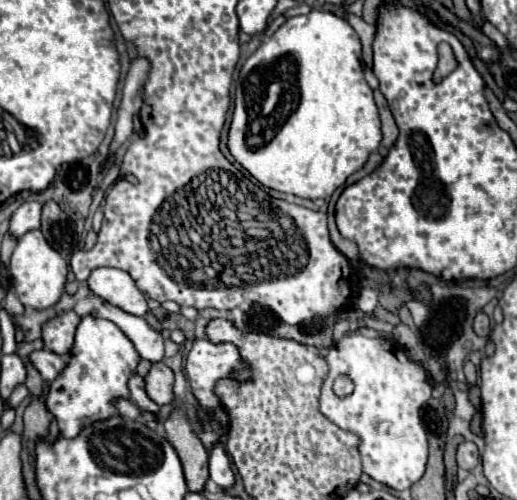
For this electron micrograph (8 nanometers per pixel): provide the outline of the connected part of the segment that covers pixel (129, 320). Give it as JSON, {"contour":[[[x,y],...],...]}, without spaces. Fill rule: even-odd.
{"contour":[[[93,297],[93,305],[93,315],[113,321],[131,339],[141,359],[147,359],[151,363],[163,359],[163,337],[145,321],[145,317],[129,315],[127,311],[121,311],[111,303],[105,303],[105,299],[101,297]]]}

